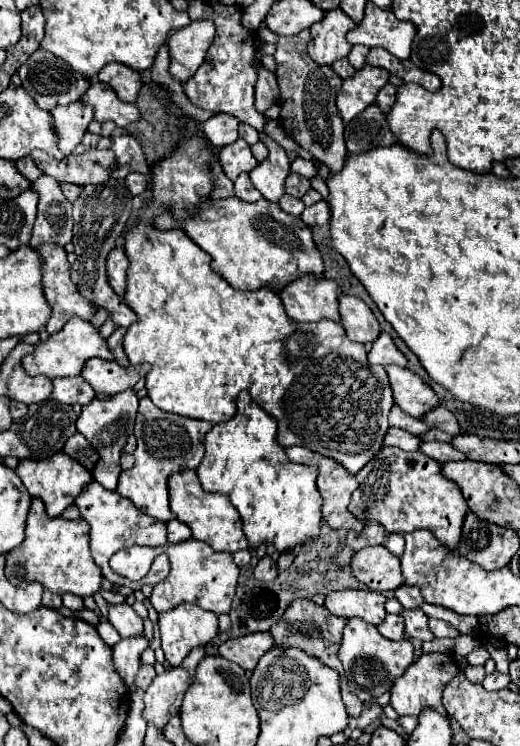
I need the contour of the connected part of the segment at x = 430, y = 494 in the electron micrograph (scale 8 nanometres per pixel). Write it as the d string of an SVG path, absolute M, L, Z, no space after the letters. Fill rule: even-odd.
M383 447L383 451L375 455L375 459L371 459L355 479L359 487L353 493L349 511L357 519L373 519L383 525L385 533L405 535L417 529L427 529L449 551L459 543L463 519L469 509L457 485L441 475L435 459L421 451L405 453L395 447Z

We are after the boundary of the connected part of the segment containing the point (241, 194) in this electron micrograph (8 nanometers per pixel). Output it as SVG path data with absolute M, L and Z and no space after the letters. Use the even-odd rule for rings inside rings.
M243 173L235 179L235 195L243 201L249 201L249 203L255 203L255 201L261 199L261 193L251 185L247 173Z

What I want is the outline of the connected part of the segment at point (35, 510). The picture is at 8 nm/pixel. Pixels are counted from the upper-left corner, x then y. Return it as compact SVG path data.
M33 499L25 539L19 547L7 553L5 577L19 587L25 587L31 581L39 581L45 589L53 593L75 593L79 597L95 595L101 589L103 575L95 565L89 553L89 523L85 519L63 519L63 517L49 517L45 513L45 505L41 499Z

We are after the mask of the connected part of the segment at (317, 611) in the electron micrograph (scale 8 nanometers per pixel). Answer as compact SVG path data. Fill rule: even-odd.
M295 599L287 607L287 611L283 613L283 619L279 619L277 623L271 625L271 631L269 633L271 633L271 637L273 637L273 641L275 641L277 647L299 647L307 655L317 657L321 663L325 663L327 667L335 669L339 673L339 677L341 677L341 695L343 695L347 713L351 717L357 717L361 713L361 709L363 709L363 701L361 699L355 699L355 695L351 695L351 691L347 691L347 681L343 679L343 667L339 663L339 657L337 657L345 623L347 623L345 617L331 615L325 607L315 605L311 599Z

